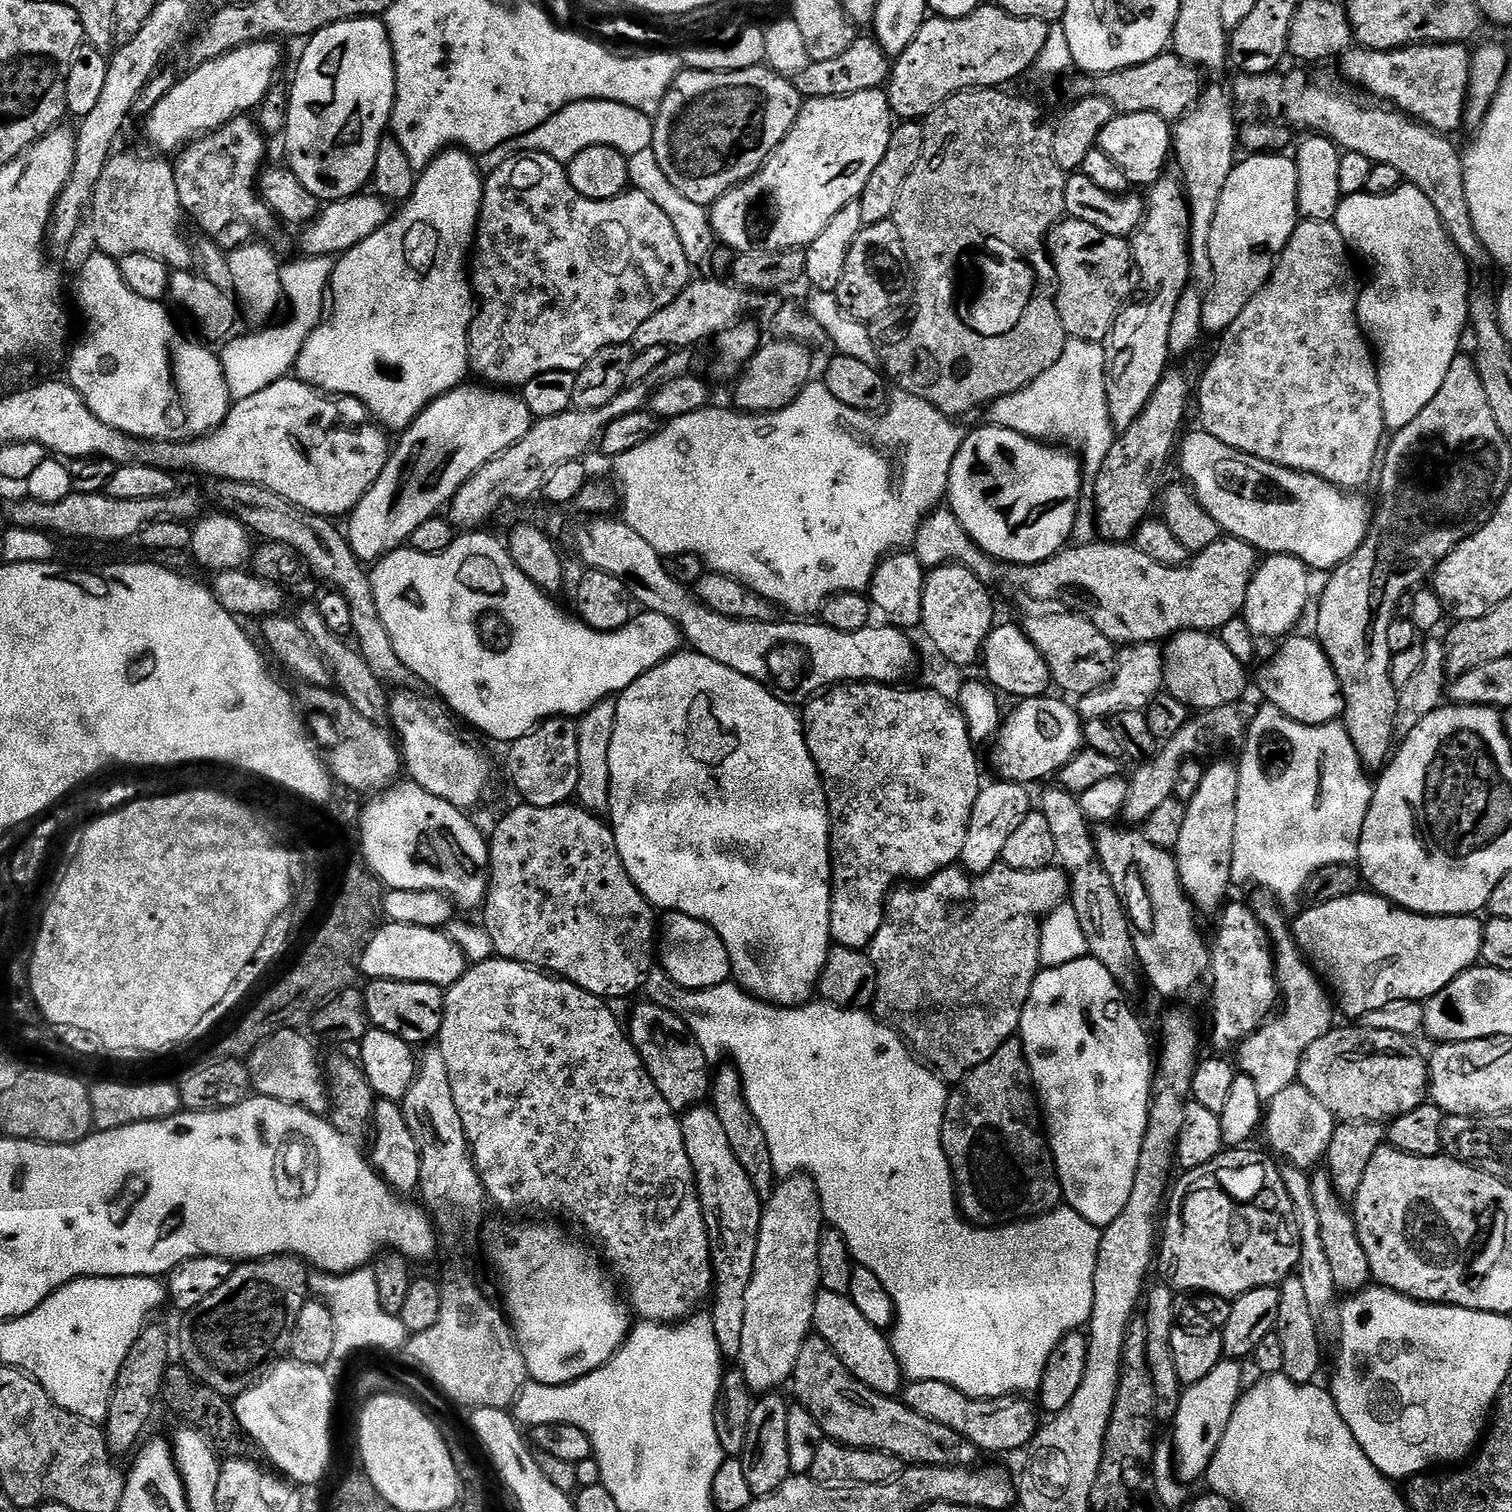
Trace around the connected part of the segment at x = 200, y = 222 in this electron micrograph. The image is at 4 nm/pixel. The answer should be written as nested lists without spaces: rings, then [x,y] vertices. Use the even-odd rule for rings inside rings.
[[[236,116],[229,124],[193,140],[174,160],[180,205],[191,223],[193,220],[211,243],[225,250],[251,244],[257,237],[268,238],[264,236],[274,235],[278,225],[278,217],[257,191],[266,140],[257,121],[248,119],[252,118]]]

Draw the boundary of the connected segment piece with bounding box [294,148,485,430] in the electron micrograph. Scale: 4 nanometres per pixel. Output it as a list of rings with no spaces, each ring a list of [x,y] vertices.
[[[449,148],[447,152],[441,152],[439,156],[434,157],[428,168],[419,173],[412,199],[403,205],[404,213],[397,220],[396,217],[389,219],[387,224],[382,225],[374,234],[370,234],[370,238],[358,242],[335,261],[330,281],[330,311],[302,346],[300,357],[294,365],[295,375],[299,379],[309,384],[311,388],[331,394],[333,397],[353,396],[354,399],[361,400],[381,420],[377,421],[388,430],[408,428],[418,418],[418,414],[426,410],[428,404],[434,403],[439,396],[445,396],[465,383],[464,375],[469,375],[470,372],[468,331],[474,315],[474,293],[470,283],[470,272],[466,267],[466,257],[474,248],[476,224],[480,220],[480,207],[484,197],[484,181],[485,177],[480,171],[479,163],[469,153],[459,148]]]

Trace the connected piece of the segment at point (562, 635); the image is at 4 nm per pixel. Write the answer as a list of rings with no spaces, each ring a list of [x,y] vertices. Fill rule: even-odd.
[[[468,530],[457,535],[456,541],[444,552],[439,552],[437,556],[416,552],[411,546],[399,548],[396,552],[391,552],[390,555],[376,561],[370,575],[374,598],[378,602],[378,614],[382,614],[382,622],[390,634],[390,642],[394,642],[394,650],[398,658],[402,658],[404,665],[412,671],[413,677],[419,683],[421,680],[422,683],[429,684],[466,723],[473,724],[478,731],[485,732],[492,740],[504,740],[503,742],[517,740],[527,732],[533,732],[537,724],[543,724],[553,716],[581,718],[601,700],[607,700],[625,692],[634,681],[642,678],[642,674],[654,670],[654,666],[676,655],[682,648],[682,637],[678,626],[674,626],[670,618],[662,618],[662,614],[641,611],[617,632],[599,632],[583,624],[575,615],[567,616],[552,601],[555,599],[549,593],[543,592],[538,585],[530,582],[530,578],[526,578],[526,574],[522,574],[522,570],[514,566],[505,541],[495,540],[488,530]]]

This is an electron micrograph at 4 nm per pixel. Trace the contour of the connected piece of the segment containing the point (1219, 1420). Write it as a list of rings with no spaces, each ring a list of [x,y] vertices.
[[[1225,1358],[1210,1370],[1210,1374],[1206,1374],[1206,1378],[1202,1378],[1202,1382],[1189,1384],[1180,1393],[1176,1416],[1170,1421],[1170,1443],[1176,1477],[1185,1486],[1192,1486],[1195,1480],[1203,1481],[1208,1475],[1218,1442],[1222,1442],[1222,1434],[1226,1434],[1226,1426],[1230,1426],[1232,1412],[1242,1395],[1240,1368],[1237,1361]]]

